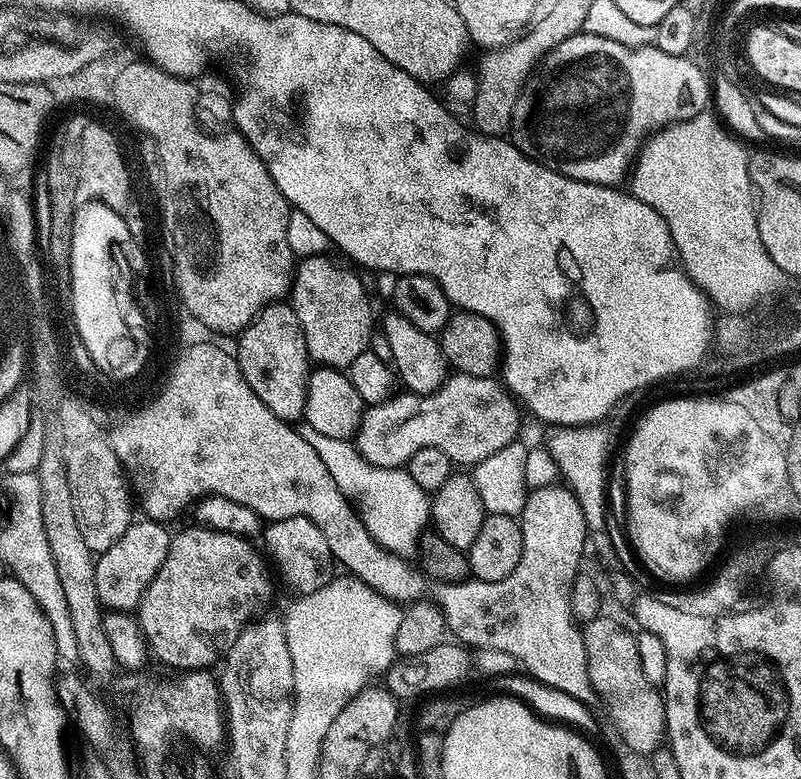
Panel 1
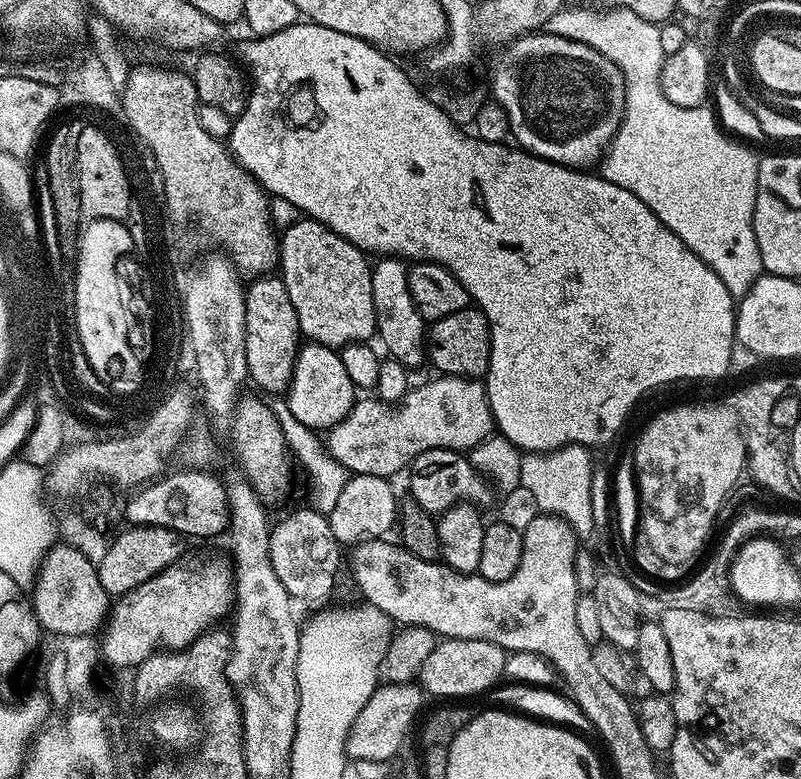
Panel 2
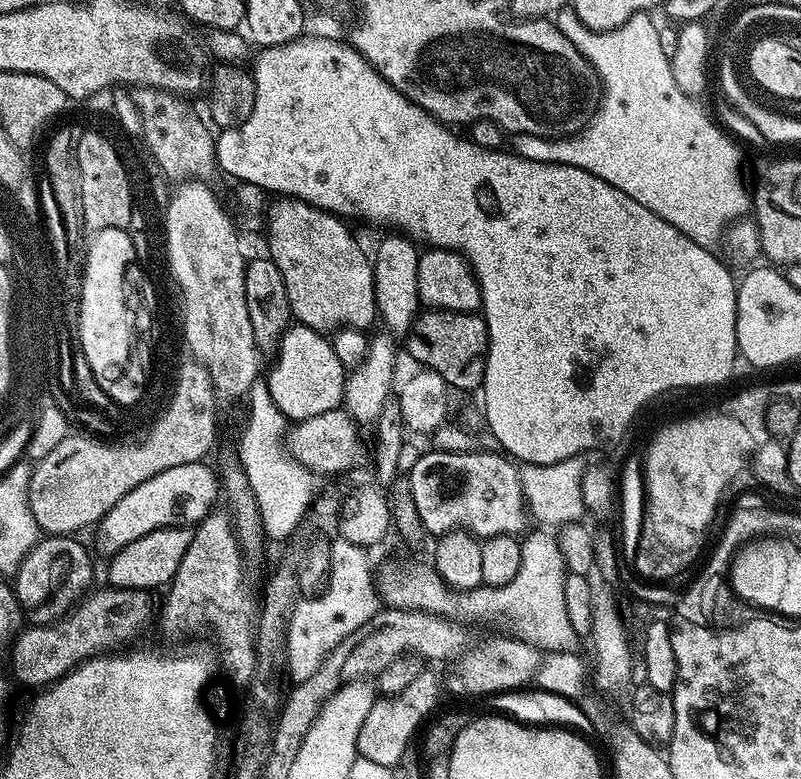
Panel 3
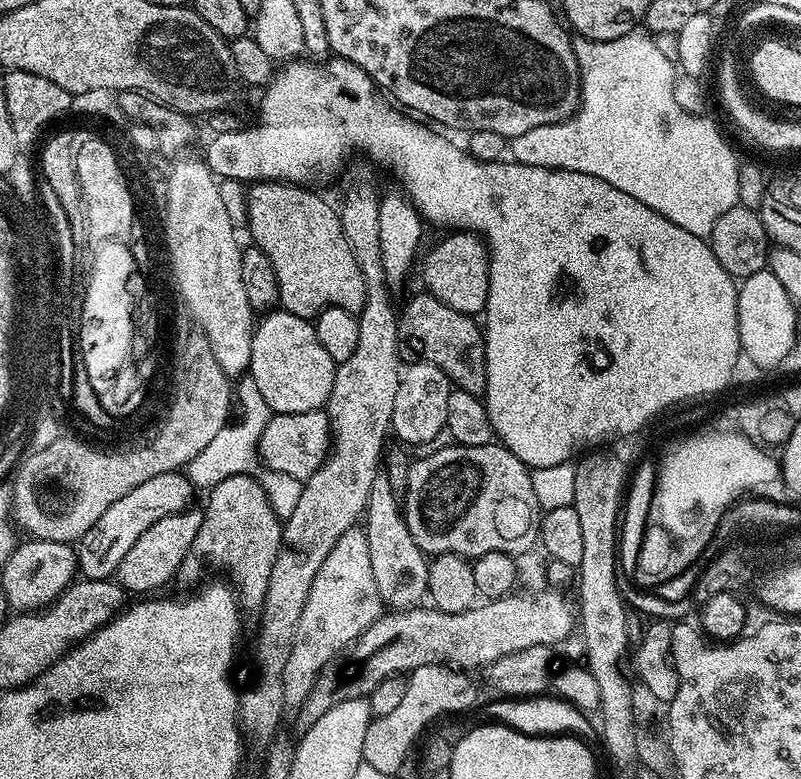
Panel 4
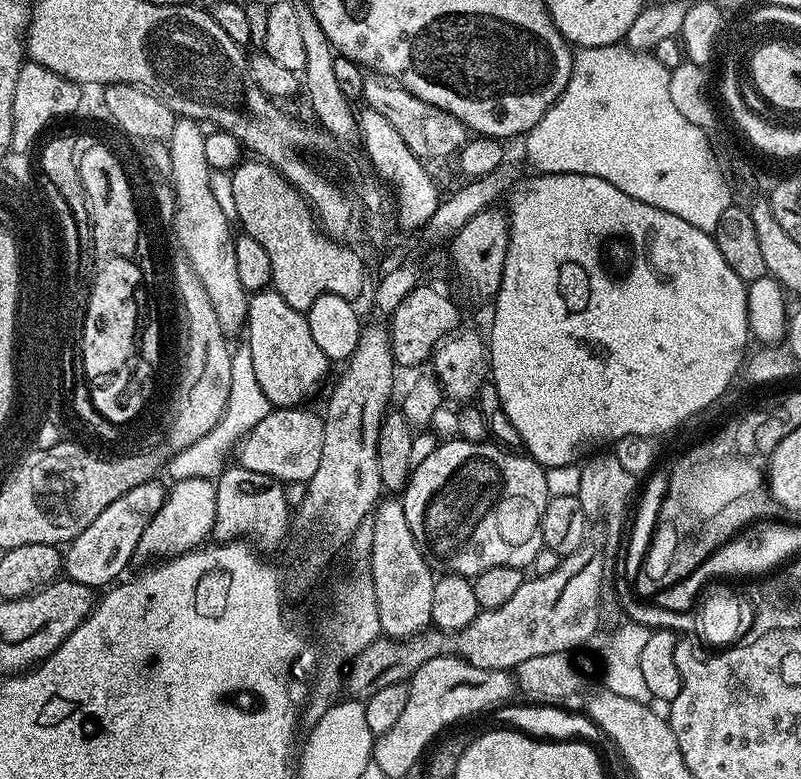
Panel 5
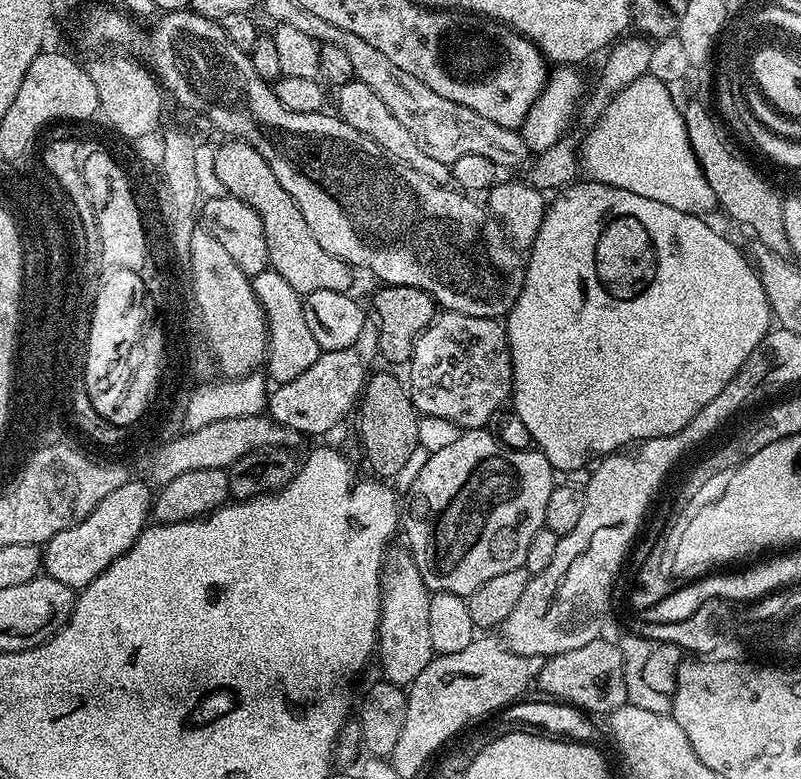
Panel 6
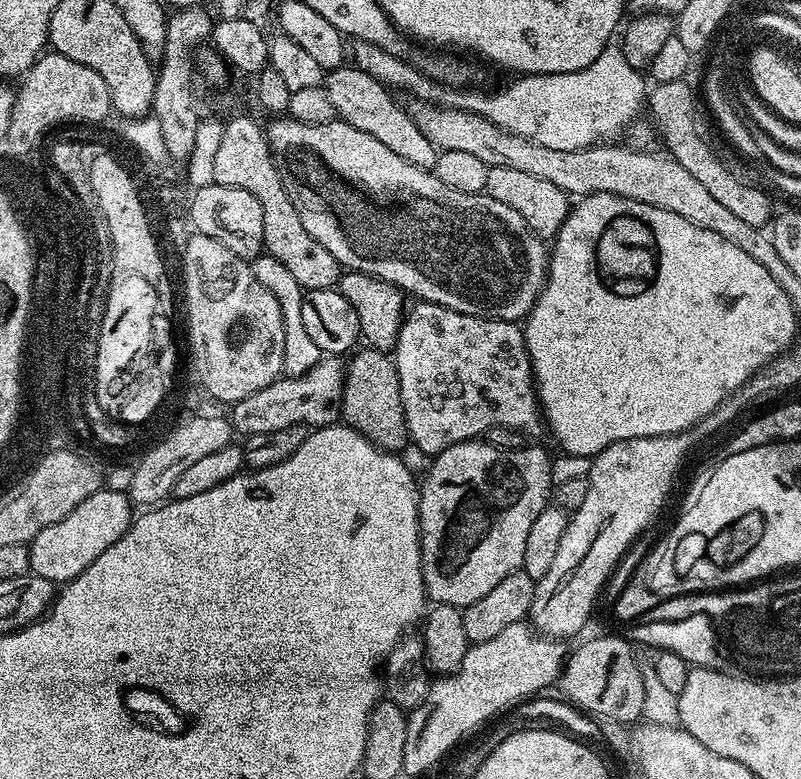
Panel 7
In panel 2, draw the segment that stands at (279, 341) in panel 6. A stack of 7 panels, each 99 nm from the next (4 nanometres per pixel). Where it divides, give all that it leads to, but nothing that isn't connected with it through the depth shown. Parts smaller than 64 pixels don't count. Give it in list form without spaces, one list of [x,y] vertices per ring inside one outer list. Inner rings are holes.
[[[305,343],[296,353],[296,365],[292,375],[292,383],[288,386],[286,403],[290,414],[302,422],[302,426],[313,430],[330,430],[346,414],[352,412],[352,405],[358,399],[358,389],[350,382],[350,374],[346,374],[346,366],[342,366],[342,358],[335,348],[327,348],[321,344]]]

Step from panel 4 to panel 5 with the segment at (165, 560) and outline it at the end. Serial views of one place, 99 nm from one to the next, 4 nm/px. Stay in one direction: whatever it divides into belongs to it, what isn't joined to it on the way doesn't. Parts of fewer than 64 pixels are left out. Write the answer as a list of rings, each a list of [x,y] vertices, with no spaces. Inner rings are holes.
[[[186,478],[177,480],[167,489],[162,510],[150,518],[150,526],[142,530],[142,538],[138,538],[138,546],[132,555],[133,561],[140,566],[148,566],[161,558],[180,556],[201,547],[204,539],[212,536],[214,518],[218,514],[218,494],[216,480],[208,478]]]

